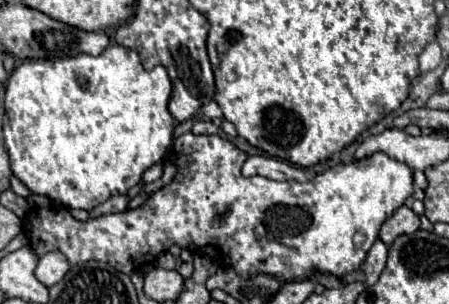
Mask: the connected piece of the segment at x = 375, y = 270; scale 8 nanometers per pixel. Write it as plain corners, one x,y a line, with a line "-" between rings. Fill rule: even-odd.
376,240
376,244
370,248
364,264
360,266
360,270
366,276
366,286
374,286
378,282
378,276
382,274
384,266
386,266
386,258
388,258
388,248

